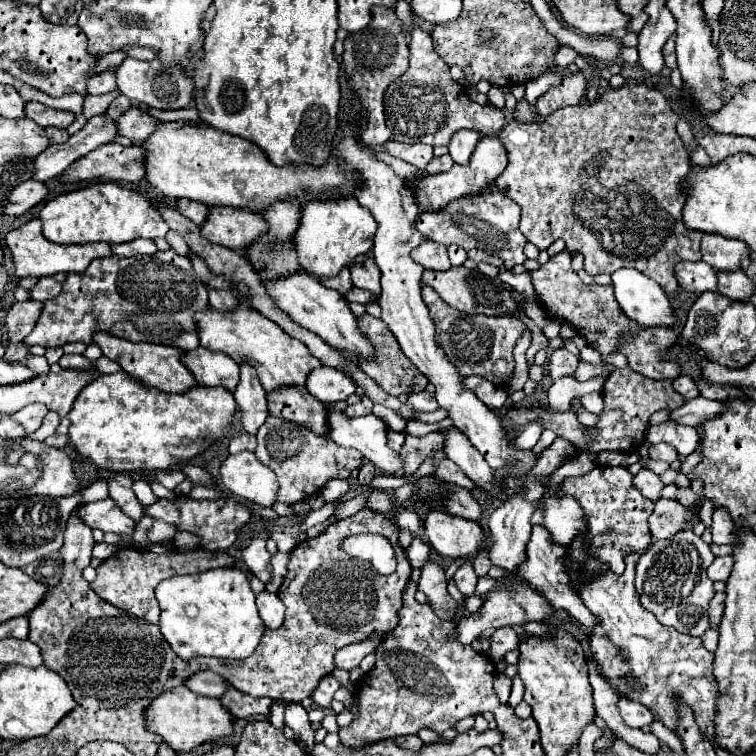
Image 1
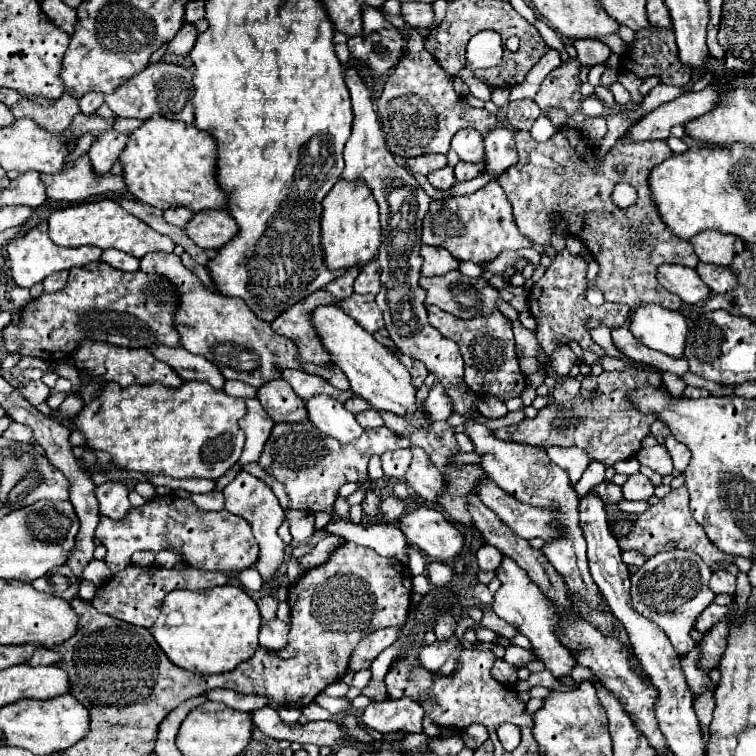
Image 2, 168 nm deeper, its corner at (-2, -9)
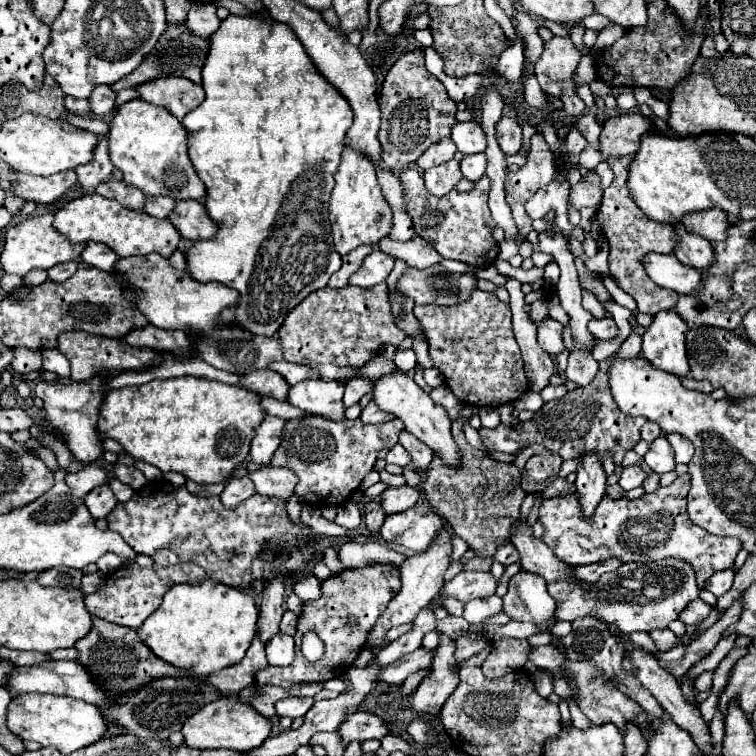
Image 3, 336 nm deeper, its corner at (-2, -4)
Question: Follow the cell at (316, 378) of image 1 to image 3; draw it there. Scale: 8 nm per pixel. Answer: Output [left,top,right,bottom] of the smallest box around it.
[269,361,311,385]

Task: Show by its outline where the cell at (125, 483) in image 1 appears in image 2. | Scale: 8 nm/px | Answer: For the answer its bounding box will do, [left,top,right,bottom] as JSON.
[95,482,131,520]

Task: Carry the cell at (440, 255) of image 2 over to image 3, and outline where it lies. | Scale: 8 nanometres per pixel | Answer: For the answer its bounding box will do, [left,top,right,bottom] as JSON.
[377,235,441,269]

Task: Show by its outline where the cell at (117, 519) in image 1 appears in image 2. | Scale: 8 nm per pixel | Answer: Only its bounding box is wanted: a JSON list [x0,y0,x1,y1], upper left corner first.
[95,494,257,578]

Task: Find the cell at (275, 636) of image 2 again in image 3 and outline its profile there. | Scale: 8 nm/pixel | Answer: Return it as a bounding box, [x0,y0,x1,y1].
[265,633,295,667]

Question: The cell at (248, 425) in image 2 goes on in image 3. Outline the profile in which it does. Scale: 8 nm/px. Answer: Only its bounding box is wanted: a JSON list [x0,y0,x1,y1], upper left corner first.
[249,415,285,467]

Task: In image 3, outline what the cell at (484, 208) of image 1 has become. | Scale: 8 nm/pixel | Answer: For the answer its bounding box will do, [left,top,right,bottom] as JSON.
[399,169,497,267]

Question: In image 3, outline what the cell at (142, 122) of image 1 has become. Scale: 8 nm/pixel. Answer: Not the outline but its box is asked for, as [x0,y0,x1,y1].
[73,137,113,195]

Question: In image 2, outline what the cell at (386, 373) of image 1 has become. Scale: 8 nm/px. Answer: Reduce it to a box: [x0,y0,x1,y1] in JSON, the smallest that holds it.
[393,352,427,388]

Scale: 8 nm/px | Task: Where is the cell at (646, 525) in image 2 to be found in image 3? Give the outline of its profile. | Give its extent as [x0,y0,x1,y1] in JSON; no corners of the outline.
[539,473,741,591]

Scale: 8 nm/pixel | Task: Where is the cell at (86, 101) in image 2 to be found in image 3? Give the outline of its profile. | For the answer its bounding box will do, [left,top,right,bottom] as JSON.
[65,97,91,115]

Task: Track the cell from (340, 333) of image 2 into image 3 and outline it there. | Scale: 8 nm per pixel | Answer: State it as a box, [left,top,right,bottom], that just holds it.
[373,369,461,467]

